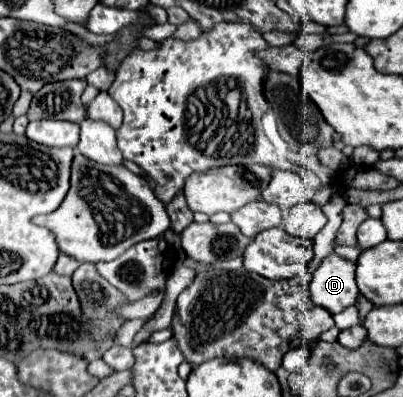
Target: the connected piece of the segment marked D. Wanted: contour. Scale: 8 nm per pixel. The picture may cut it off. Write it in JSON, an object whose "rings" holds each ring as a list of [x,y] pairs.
{"rings":[[[331,253],[319,263],[307,289],[315,305],[325,307],[329,313],[339,313],[353,305],[359,295],[355,285],[355,265],[341,259],[337,253]]]}

